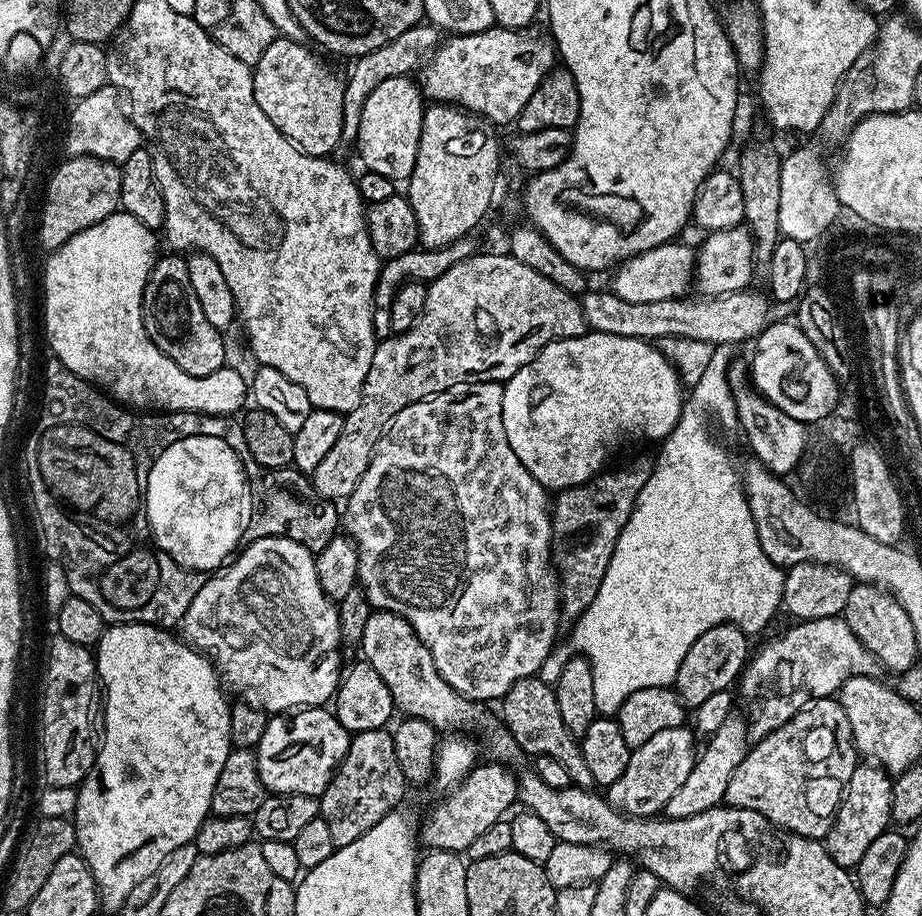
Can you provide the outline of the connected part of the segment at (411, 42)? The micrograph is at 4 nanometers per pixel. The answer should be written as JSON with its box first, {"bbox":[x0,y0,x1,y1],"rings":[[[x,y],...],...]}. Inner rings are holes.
{"bbox":[339,22,442,149],"rings":[[[431,22],[415,24],[406,34],[398,34],[394,42],[386,42],[386,46],[378,46],[378,50],[370,50],[370,54],[355,57],[352,69],[346,75],[344,97],[342,98],[342,132],[339,147],[351,149],[356,142],[358,122],[362,122],[362,106],[366,98],[370,98],[370,90],[374,86],[386,82],[386,78],[398,78],[415,73],[424,61],[440,47],[442,43],[441,29]]]}

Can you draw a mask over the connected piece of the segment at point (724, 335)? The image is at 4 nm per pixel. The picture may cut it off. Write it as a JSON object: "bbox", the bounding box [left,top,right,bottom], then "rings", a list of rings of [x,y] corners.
{"bbox":[580,288,769,346],"rings":[[[747,288],[738,292],[731,292],[723,297],[699,297],[696,300],[690,296],[676,297],[674,299],[662,299],[659,302],[628,302],[618,298],[610,290],[585,291],[580,298],[583,306],[583,314],[588,322],[589,329],[600,333],[618,334],[619,337],[638,337],[649,342],[654,342],[662,337],[686,337],[706,342],[713,346],[718,344],[739,345],[744,340],[751,341],[759,336],[767,327],[769,299],[765,293],[752,292]]]}

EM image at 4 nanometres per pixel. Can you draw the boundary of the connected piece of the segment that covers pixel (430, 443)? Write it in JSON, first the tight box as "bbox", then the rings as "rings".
{"bbox":[342,380,562,702],"rings":[[[479,380],[478,382],[470,382],[469,384],[456,384],[452,388],[447,388],[445,392],[440,392],[436,396],[428,396],[424,400],[414,402],[410,406],[406,406],[406,410],[402,410],[384,429],[380,440],[376,443],[376,448],[372,451],[370,458],[370,466],[366,466],[366,474],[362,474],[362,478],[354,486],[354,490],[347,498],[346,507],[343,509],[342,520],[348,528],[347,535],[351,536],[352,541],[356,544],[358,550],[358,581],[359,587],[363,588],[366,598],[371,602],[373,609],[381,612],[393,612],[408,620],[410,626],[418,634],[418,638],[430,650],[430,654],[434,658],[434,662],[440,669],[440,677],[446,682],[450,682],[450,686],[458,694],[462,694],[471,700],[481,702],[489,702],[488,700],[503,701],[505,694],[510,690],[510,686],[514,686],[514,682],[525,680],[528,676],[536,676],[539,668],[548,660],[548,655],[552,652],[552,647],[556,644],[556,635],[560,632],[560,624],[562,625],[562,617],[560,614],[560,586],[558,583],[558,573],[554,567],[552,558],[552,514],[550,511],[550,492],[538,482],[538,478],[534,478],[534,474],[530,474],[530,470],[526,470],[526,466],[522,466],[522,462],[518,462],[518,454],[514,454],[514,450],[510,450],[510,442],[506,442],[506,426],[502,426],[502,394],[504,393],[504,384],[494,380]]]}

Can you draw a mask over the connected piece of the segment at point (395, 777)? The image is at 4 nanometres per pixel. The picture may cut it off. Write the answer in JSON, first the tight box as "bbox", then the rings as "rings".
{"bbox":[320,727,406,848],"rings":[[[387,727],[366,730],[352,736],[346,758],[338,766],[326,790],[320,795],[320,817],[326,822],[337,848],[354,842],[370,826],[377,824],[387,812],[401,807],[406,781],[394,754],[394,738]]]}

